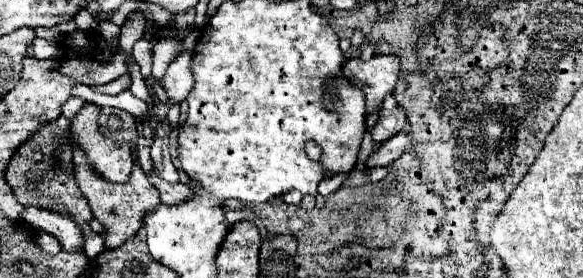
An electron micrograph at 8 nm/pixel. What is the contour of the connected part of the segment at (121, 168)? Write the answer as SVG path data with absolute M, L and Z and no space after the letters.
M85 102L81 106L81 110L75 114L75 118L71 120L71 126L69 126L69 132L67 132L67 138L65 142L71 144L71 146L79 146L85 154L87 154L87 164L97 172L101 174L107 182L113 182L113 184L125 184L129 180L129 174L133 170L133 146L129 142L113 142L111 138L107 138L101 130L99 130L99 112L101 108L97 104L89 104Z

